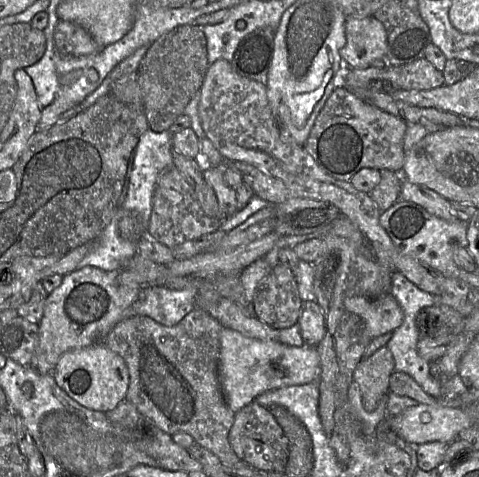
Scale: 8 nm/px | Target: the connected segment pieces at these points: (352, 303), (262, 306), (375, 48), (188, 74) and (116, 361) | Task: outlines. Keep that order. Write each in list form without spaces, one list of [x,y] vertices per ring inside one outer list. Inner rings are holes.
[[[391,292],[377,298],[348,297],[344,300],[344,307],[364,321],[371,340],[394,332],[404,320],[404,312]]]
[[[278,263],[258,284],[251,302],[254,315],[275,329],[298,322],[303,302],[291,269]]]
[[[373,16],[347,18],[345,36],[346,44],[340,51],[344,69],[364,69],[374,60],[385,59],[386,30]]]
[[[199,26],[177,27],[149,46],[135,74],[143,95],[148,129],[168,131],[175,120],[184,115],[190,100],[200,91],[208,67],[207,42]]]
[[[103,342],[65,352],[52,374],[64,392],[91,410],[106,413],[126,398],[129,385],[127,365],[120,355],[107,348]]]

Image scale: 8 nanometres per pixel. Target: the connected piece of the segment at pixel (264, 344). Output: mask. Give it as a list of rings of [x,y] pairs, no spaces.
[[[222,327],[219,335],[220,354],[218,376],[227,406],[236,413],[260,393],[291,385],[307,384],[321,377],[317,347],[304,344],[290,346],[279,341],[250,338],[238,331]]]

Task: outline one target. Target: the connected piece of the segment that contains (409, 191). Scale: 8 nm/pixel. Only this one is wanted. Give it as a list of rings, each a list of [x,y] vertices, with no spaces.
[[[403,178],[400,198],[423,207],[430,214],[448,221],[459,219],[453,210],[451,201],[437,192]]]

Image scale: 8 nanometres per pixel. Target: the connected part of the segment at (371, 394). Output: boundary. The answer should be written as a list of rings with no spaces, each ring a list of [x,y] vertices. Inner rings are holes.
[[[383,346],[356,366],[353,381],[359,385],[367,411],[375,410],[381,399],[388,395],[390,376],[395,371],[394,365],[393,354],[387,346]]]

